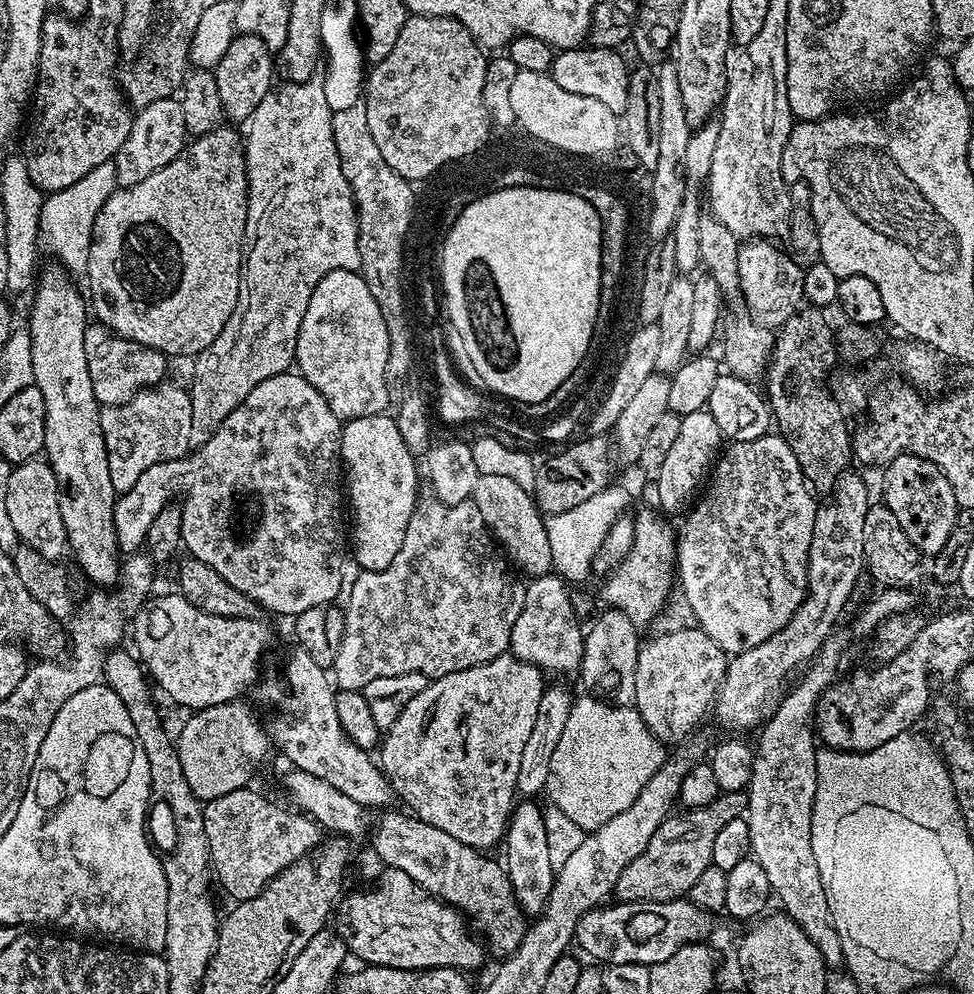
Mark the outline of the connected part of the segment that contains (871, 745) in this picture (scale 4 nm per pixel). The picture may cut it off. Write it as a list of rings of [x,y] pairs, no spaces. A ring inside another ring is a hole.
[[[908,658],[884,662],[873,672],[856,672],[845,688],[833,687],[818,704],[818,736],[829,749],[869,752],[895,736],[905,735],[924,711],[929,711],[928,676]]]

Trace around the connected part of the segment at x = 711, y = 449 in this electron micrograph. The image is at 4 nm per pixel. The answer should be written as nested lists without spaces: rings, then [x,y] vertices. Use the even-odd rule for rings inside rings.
[[[707,410],[683,417],[678,438],[675,439],[670,454],[666,455],[666,462],[663,463],[660,472],[654,476],[656,496],[660,499],[659,511],[664,514],[680,511],[683,513],[693,503],[694,497],[701,491],[705,481],[709,479],[721,452],[722,437],[718,430],[718,422],[714,422],[714,418]]]

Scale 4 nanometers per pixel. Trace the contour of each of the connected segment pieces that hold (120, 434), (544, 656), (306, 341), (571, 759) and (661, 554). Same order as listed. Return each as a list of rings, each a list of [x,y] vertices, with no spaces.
[[[159,382],[151,388],[142,388],[134,398],[130,398],[124,404],[109,404],[101,407],[100,425],[102,426],[102,438],[104,449],[108,459],[108,469],[112,479],[112,487],[117,491],[126,492],[136,483],[150,466],[159,464],[161,460],[169,455],[168,452],[176,444],[180,431],[188,428],[192,423],[192,397],[187,387],[179,388],[176,384]]]
[[[559,574],[531,577],[524,589],[522,614],[518,614],[518,622],[514,622],[514,630],[510,634],[511,655],[530,662],[545,674],[576,674],[583,662],[585,629],[582,627],[581,617],[576,615],[572,605],[572,592],[568,583]]]
[[[335,268],[320,279],[318,286],[314,286],[314,294],[310,294],[310,304],[306,306],[295,341],[295,371],[326,398],[330,410],[334,410],[341,421],[378,416],[389,411],[386,362],[390,358],[390,334],[386,334],[382,310],[378,310],[378,302],[374,302],[374,294],[370,294],[370,286],[366,286],[359,271]]]
[[[590,696],[577,697],[554,754],[551,755],[546,794],[550,796],[550,802],[562,810],[577,828],[593,832],[624,812],[638,798],[642,788],[663,766],[665,759],[665,745],[656,739],[633,705],[614,706]]]
[[[655,511],[644,512],[640,517],[634,520],[636,528],[636,538],[632,541],[632,547],[627,549],[626,557],[620,565],[612,572],[612,577],[608,580],[608,585],[605,586],[604,592],[608,595],[608,604],[613,608],[622,610],[630,617],[637,626],[644,626],[647,620],[652,620],[660,612],[660,607],[668,600],[668,595],[671,594],[672,588],[674,592],[674,565],[676,563],[676,542],[678,539],[677,533],[672,532],[672,528],[667,524],[661,515]]]

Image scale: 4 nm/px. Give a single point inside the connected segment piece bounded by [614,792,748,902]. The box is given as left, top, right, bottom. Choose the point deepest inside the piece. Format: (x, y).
(681, 849)

